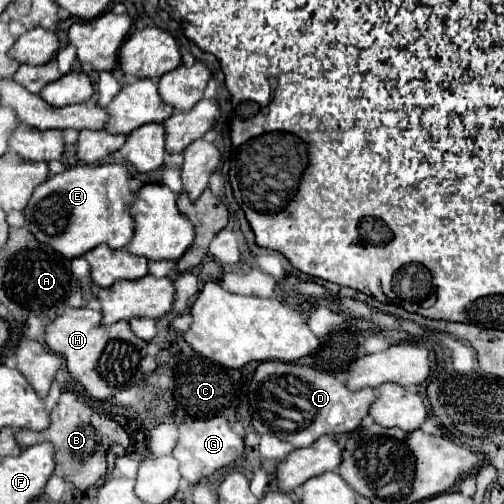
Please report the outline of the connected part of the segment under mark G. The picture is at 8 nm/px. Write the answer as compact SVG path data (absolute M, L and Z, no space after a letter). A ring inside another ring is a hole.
M212 417L208 421L200 421L200 419L184 421L178 427L178 435L180 437L178 437L178 443L176 443L172 455L180 461L180 473L190 485L200 483L202 479L210 477L214 471L230 465L236 457L240 457L244 453L244 439L230 429L230 425L224 417Z

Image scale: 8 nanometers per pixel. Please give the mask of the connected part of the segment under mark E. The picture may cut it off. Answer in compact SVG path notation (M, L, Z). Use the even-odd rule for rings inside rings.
M76 165L38 185L34 197L24 207L24 219L30 233L40 243L48 243L66 259L80 257L100 243L122 249L134 235L130 203L134 193L128 189L128 171L124 165Z

